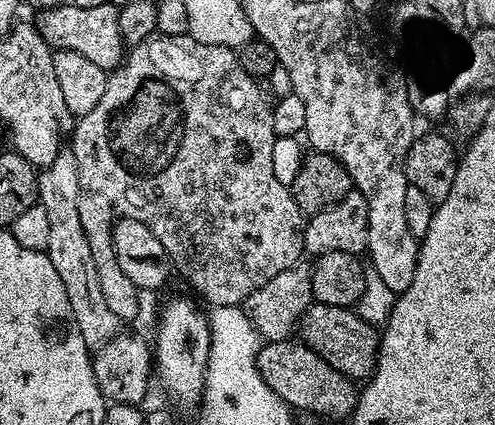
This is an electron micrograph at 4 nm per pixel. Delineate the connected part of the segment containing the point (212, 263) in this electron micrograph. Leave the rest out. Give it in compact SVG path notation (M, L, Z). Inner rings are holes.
M159 32L152 37L142 40L142 44L131 47L126 57L120 63L117 70L108 75L106 92L102 92L102 100L90 108L88 114L81 114L75 119L76 127L72 130L72 143L70 149L76 167L78 168L78 180L80 181L80 215L82 216L82 228L86 232L86 240L90 244L90 252L94 256L94 264L98 268L98 284L102 284L102 296L106 299L106 305L110 312L119 318L121 323L128 324L131 318L140 314L141 291L137 290L130 279L124 275L118 264L118 256L115 255L112 243L112 227L120 218L138 220L162 240L162 248L172 257L173 263L181 274L202 297L208 301L209 307L213 306L240 306L262 284L270 284L278 272L286 272L286 268L296 265L301 261L305 253L304 248L304 224L306 215L298 208L289 186L282 184L274 176L273 149L276 142L274 132L274 120L272 119L272 106L264 99L260 91L261 83L246 72L240 63L240 55L233 47L219 46L218 44L202 44L194 40L189 34L182 36L166 36Z

